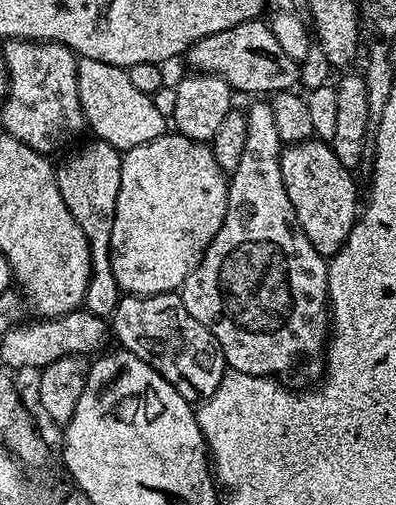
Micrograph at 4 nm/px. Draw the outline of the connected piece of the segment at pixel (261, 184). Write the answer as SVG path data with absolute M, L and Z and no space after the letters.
M254 100L251 102L254 103L245 107L246 119L248 120L248 136L244 139L244 152L240 156L240 164L236 164L236 168L228 178L224 224L220 224L220 232L216 232L212 244L208 244L208 248L203 252L198 266L188 275L186 283L180 287L182 303L184 308L188 308L188 312L192 312L192 316L196 316L196 320L200 320L200 324L204 324L204 328L208 328L208 332L212 332L212 336L216 336L230 370L239 370L245 374L260 376L261 378L279 376L278 374L295 374L296 377L303 378L306 384L310 384L313 383L310 382L313 378L315 380L321 379L324 374L324 351L328 345L328 335L330 333L330 311L326 293L328 288L328 272L326 271L328 262L323 255L316 252L316 248L312 248L308 236L304 236L304 232L298 226L296 212L292 208L292 200L288 200L288 192L284 188L284 176L280 172L284 143L276 132L276 120L272 120L272 108L269 101Z

